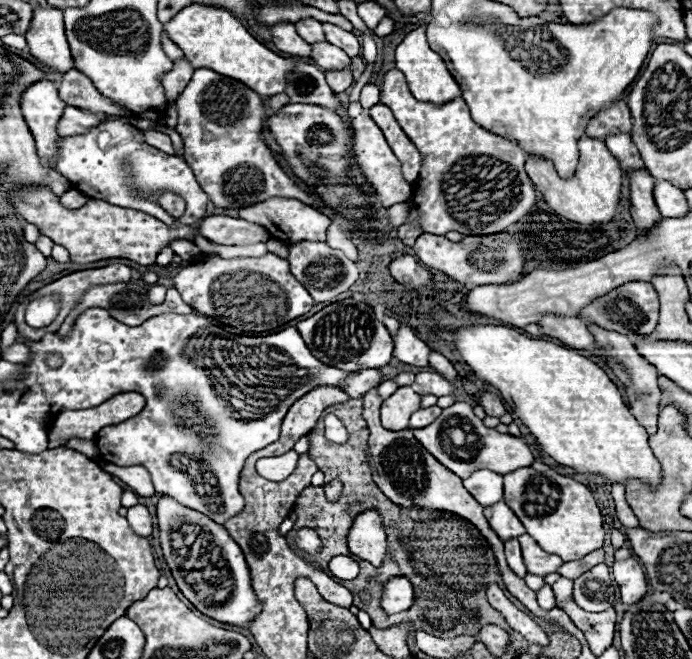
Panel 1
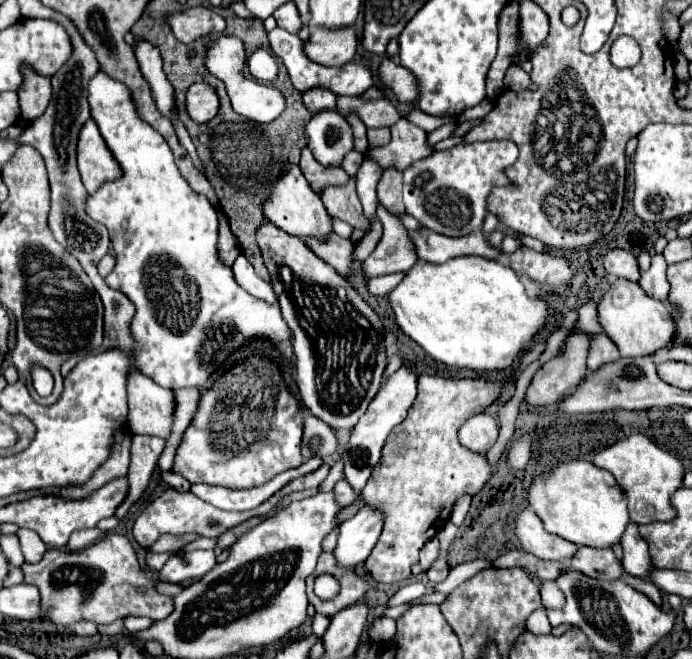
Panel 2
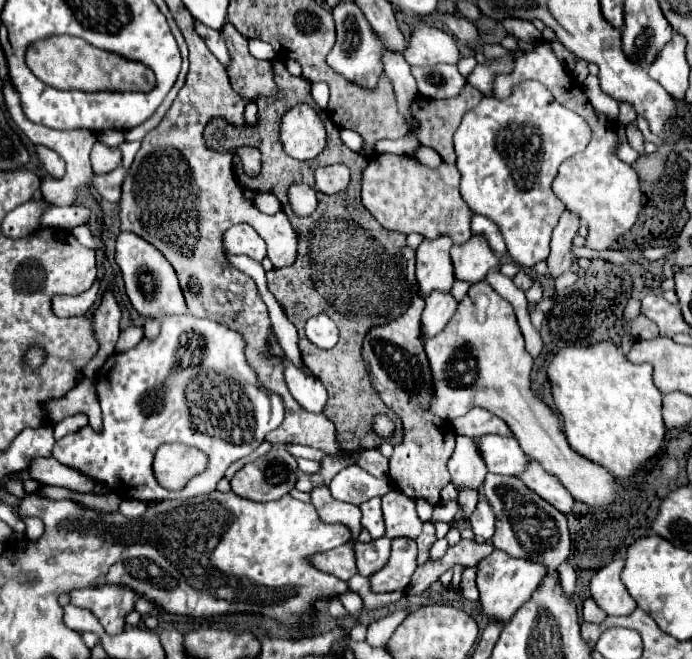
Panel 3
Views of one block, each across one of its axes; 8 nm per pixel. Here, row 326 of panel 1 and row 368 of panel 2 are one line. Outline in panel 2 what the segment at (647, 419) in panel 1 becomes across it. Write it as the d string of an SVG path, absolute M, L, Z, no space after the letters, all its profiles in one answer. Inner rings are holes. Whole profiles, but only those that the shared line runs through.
M602 332L602 334L594 334L592 338L592 346L590 346L590 356L588 356L588 368L600 370L602 364L610 364L616 362L620 358L620 352L616 348L616 344Z

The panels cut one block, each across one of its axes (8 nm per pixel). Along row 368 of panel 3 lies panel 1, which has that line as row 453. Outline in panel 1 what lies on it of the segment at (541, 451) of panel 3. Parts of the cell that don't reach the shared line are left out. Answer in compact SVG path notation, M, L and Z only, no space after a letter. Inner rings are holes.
M454 402L450 408L444 408L438 420L434 424L428 424L426 428L412 430L414 438L448 470L456 472L460 478L468 478L474 470L488 468L498 474L514 472L516 468L532 466L534 456L520 438L510 434L500 434L492 428L486 428L480 418L474 416L472 406L466 402Z

